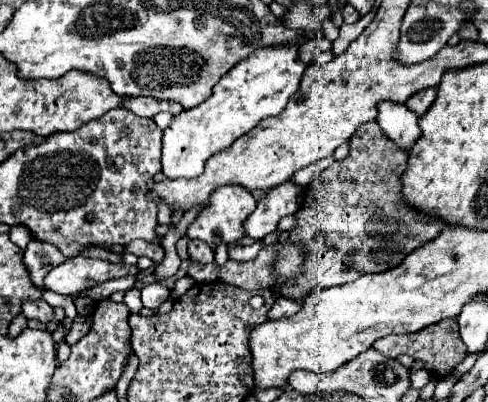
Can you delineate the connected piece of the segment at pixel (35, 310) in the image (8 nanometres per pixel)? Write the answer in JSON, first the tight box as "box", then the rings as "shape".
{"box":[23,299,53,323],"shape":[[[25,299],[23,301],[23,315],[27,319],[39,319],[39,321],[47,323],[53,319],[53,307],[45,299],[37,299],[37,301]]]}

